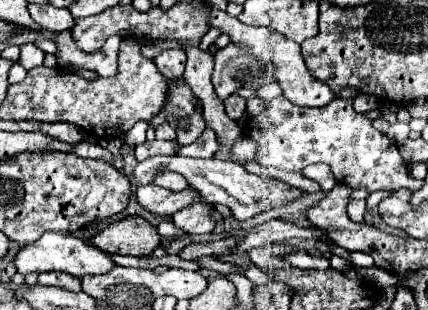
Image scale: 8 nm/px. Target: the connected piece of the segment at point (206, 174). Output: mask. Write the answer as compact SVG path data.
M152 156L146 158L144 162L138 162L132 178L134 182L140 184L152 184L156 174L163 170L170 170L180 173L186 178L188 184L196 189L203 200L209 204L224 204L230 208L233 216L239 221L246 221L256 214L262 214L268 208L278 208L294 198L302 196L302 190L292 188L284 182L272 182L262 176L246 172L238 162L222 162L216 158L186 158L186 156Z

